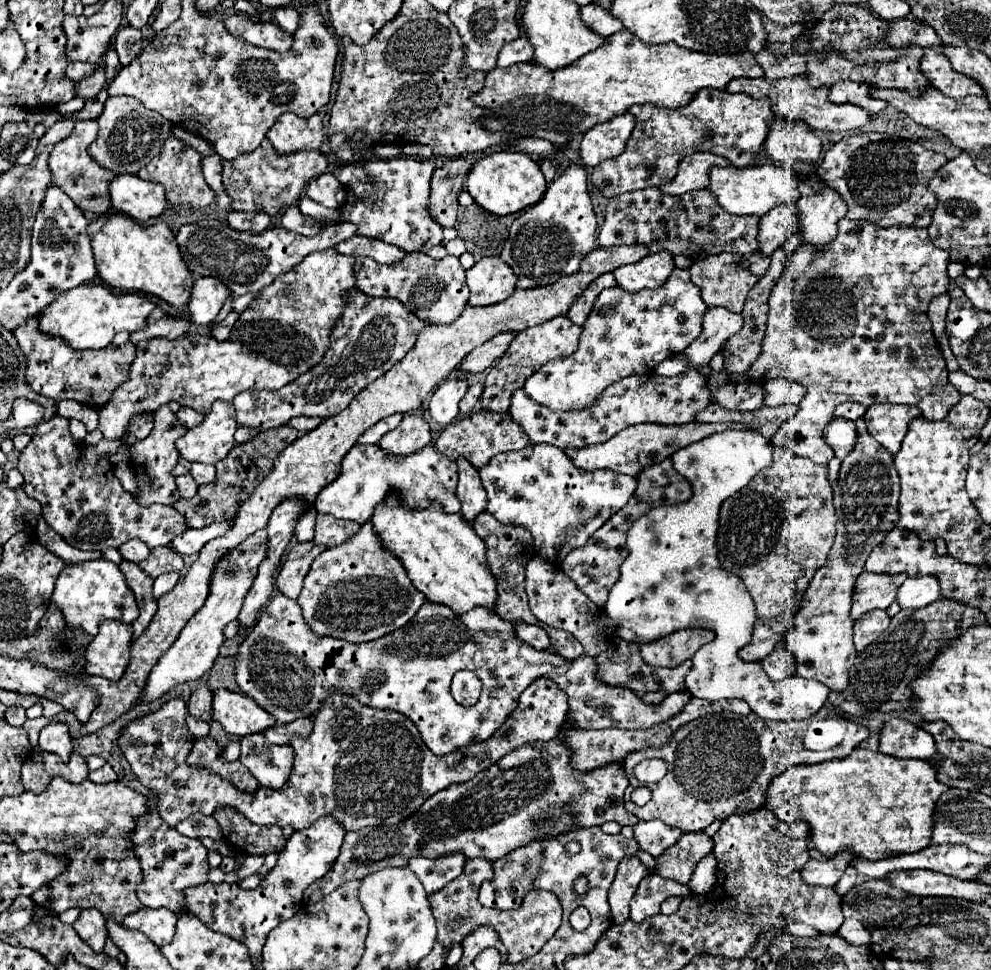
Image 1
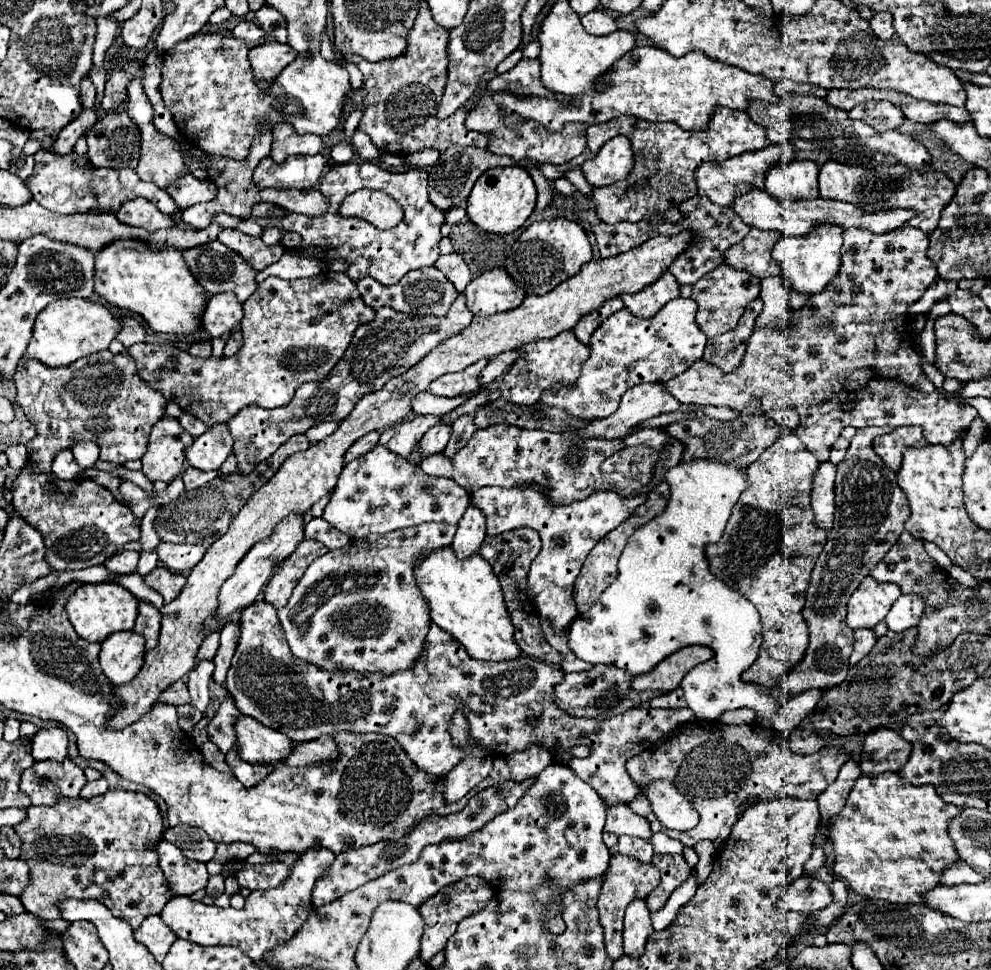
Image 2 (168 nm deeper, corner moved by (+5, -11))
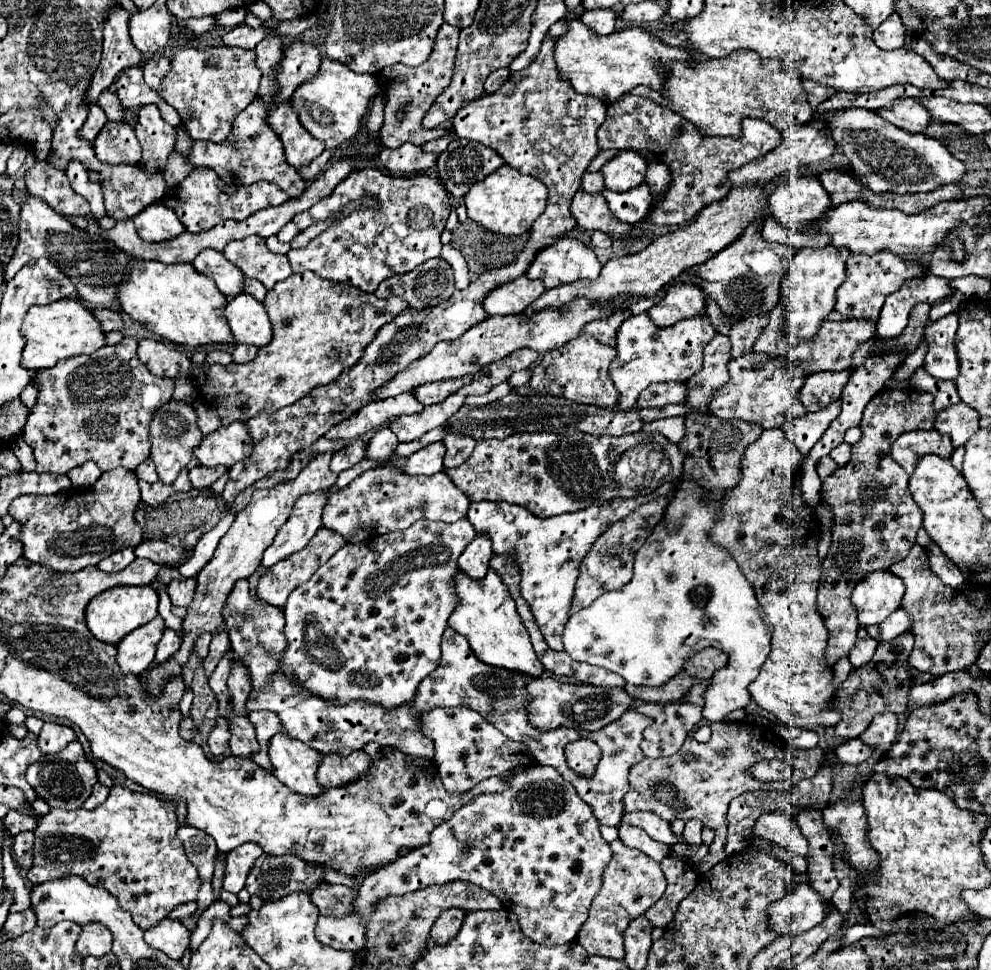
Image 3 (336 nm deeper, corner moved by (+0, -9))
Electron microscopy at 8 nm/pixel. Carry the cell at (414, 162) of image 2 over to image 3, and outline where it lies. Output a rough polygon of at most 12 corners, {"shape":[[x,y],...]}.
{"shape":[[455,134],[423,144],[425,154],[439,156]]}

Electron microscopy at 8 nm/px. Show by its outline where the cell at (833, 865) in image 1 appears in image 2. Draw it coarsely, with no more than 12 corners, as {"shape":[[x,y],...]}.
{"shape":[[794,880],[776,908],[814,914],[832,904],[828,884]]}

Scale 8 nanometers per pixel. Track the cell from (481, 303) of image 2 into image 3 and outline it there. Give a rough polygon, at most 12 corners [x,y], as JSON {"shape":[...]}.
{"shape":[[519,276],[493,288],[489,316],[519,314],[543,294],[539,280]]}

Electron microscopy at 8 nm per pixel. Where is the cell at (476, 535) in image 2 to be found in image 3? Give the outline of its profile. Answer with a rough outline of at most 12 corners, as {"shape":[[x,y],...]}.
{"shape":[[477,532],[457,562],[471,578],[489,568],[489,536]]}

